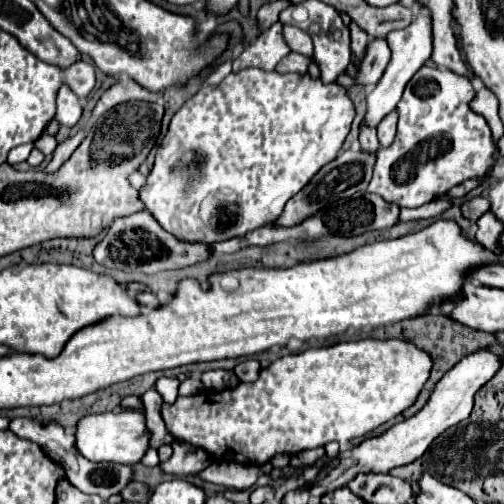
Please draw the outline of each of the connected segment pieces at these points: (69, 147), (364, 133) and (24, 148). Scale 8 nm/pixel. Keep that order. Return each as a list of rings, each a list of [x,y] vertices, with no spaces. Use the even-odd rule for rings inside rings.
[[[78,132],[76,136],[72,136],[72,138],[60,142],[54,150],[54,158],[52,158],[50,164],[44,168],[44,172],[46,172],[46,174],[56,172],[56,168],[60,168],[60,166],[72,156],[72,152],[78,148],[78,144],[82,142],[82,138],[84,138],[84,132]]]
[[[366,122],[360,124],[360,146],[370,152],[376,152],[380,148],[378,138],[376,138],[376,130],[372,126],[368,126]]]
[[[20,144],[20,146],[12,148],[10,154],[8,154],[8,162],[10,162],[12,166],[18,164],[18,162],[24,162],[24,160],[28,158],[28,154],[32,152],[32,148],[34,148],[34,144]]]

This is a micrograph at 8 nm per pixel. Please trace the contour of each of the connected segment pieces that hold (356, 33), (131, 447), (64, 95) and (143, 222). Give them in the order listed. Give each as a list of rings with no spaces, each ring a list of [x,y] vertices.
[[[350,22],[348,28],[350,28],[350,38],[352,38],[352,50],[356,52],[356,64],[358,64],[358,60],[364,54],[364,48],[368,44],[368,34],[360,26],[356,26],[354,22]]]
[[[120,410],[118,414],[116,412],[88,414],[78,420],[74,436],[76,436],[76,448],[84,458],[92,462],[116,462],[116,464],[140,462],[148,448],[150,438],[144,424],[144,414],[136,410]]]
[[[60,88],[58,92],[58,98],[56,98],[56,120],[62,124],[62,126],[76,126],[80,116],[82,116],[82,106],[78,102],[78,98],[72,94],[70,88]]]
[[[136,212],[128,218],[118,218],[102,238],[102,242],[94,248],[94,258],[98,264],[106,268],[116,268],[124,272],[140,272],[140,274],[156,274],[164,270],[192,266],[196,262],[208,260],[212,246],[202,242],[182,242],[168,234],[152,214]]]

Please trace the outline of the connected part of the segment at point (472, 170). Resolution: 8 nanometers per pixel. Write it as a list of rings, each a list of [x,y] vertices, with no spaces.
[[[420,68],[398,102],[398,134],[388,148],[378,150],[368,192],[400,208],[416,208],[450,192],[468,178],[484,176],[492,166],[496,148],[484,116],[470,108],[474,98],[476,92],[468,78],[450,70]]]

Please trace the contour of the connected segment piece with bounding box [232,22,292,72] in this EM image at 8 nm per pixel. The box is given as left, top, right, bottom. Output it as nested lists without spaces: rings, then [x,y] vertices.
[[[276,22],[274,26],[270,26],[266,32],[262,32],[258,36],[258,40],[254,44],[250,44],[234,62],[232,62],[232,70],[240,72],[244,68],[260,68],[266,72],[272,72],[276,68],[276,64],[290,54],[290,46],[284,40],[282,34],[282,24]]]

